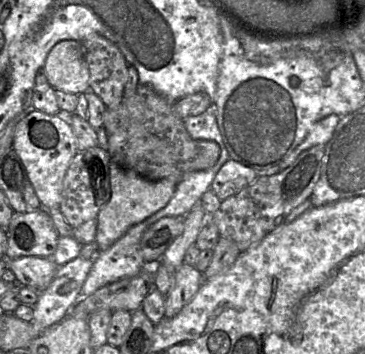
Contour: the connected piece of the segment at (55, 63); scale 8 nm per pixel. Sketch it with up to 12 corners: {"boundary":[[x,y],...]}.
{"boundary":[[81,41],[58,42],[43,72],[55,90],[90,89]]}

